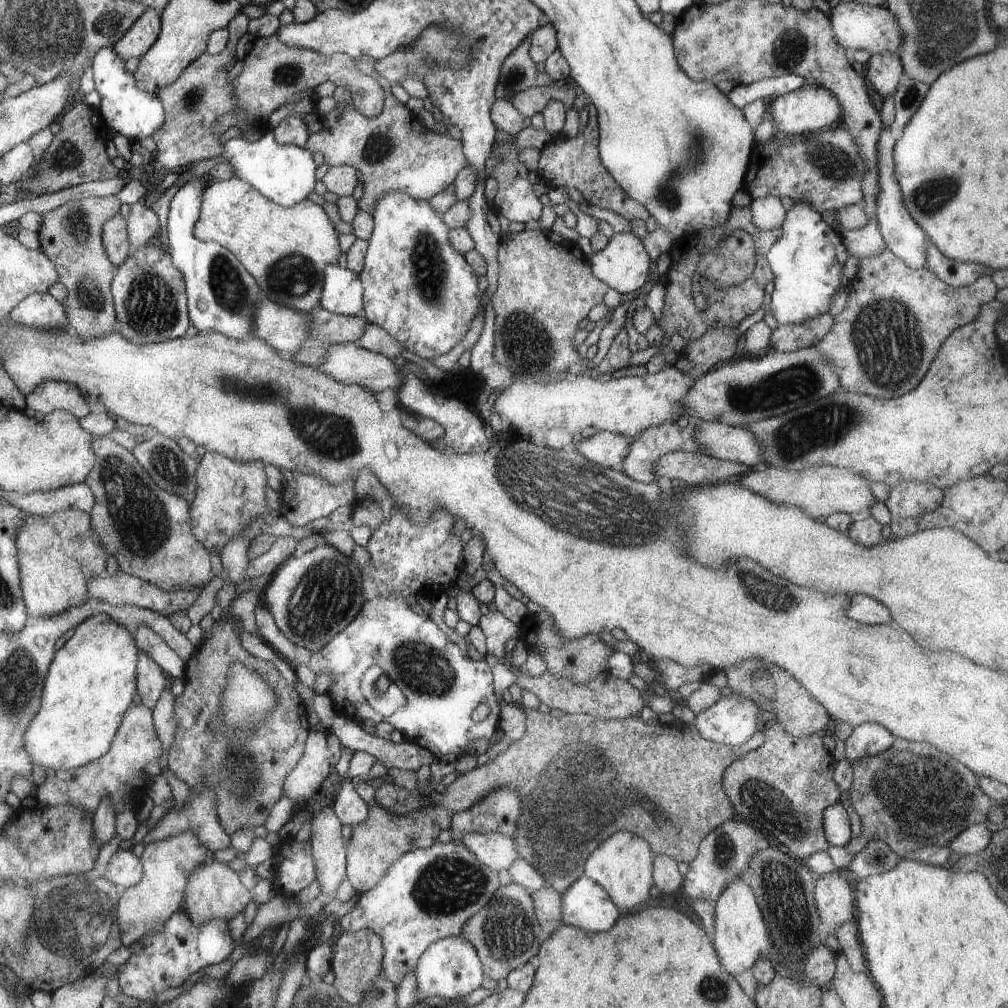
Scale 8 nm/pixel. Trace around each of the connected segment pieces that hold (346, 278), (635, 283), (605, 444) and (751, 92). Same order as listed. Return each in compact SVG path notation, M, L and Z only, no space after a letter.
M325 266L323 270L323 292L321 292L321 308L337 314L337 316L359 316L363 318L363 282L359 274L335 266Z
M613 234L609 244L603 250L593 252L593 256L587 260L589 266L593 268L593 276L603 284L607 284L609 290L617 290L619 294L629 294L633 290L639 290L649 280L651 258L649 254L645 254L645 246L641 244L641 240L633 234Z
M597 432L595 436L579 442L577 454L581 454L593 464L599 464L611 470L615 464L623 462L623 458L629 454L629 446L631 446L631 440L623 434Z
M781 76L781 78L769 78L769 80L761 80L761 82L753 82L749 86L735 86L727 98L733 106L743 108L755 100L763 100L763 98L777 98L783 94L789 94L801 86L813 86L813 82L807 82L801 76Z

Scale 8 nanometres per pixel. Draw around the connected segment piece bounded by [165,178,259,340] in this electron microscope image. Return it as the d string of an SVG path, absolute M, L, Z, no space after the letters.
M193 178L177 188L171 198L167 214L167 254L173 260L173 266L183 274L185 294L187 294L187 312L193 326L205 334L223 334L229 340L241 340L253 326L255 298L259 294L257 280L247 272L241 260L221 246L219 242L201 242L193 238L193 224L201 214L205 184L199 178Z

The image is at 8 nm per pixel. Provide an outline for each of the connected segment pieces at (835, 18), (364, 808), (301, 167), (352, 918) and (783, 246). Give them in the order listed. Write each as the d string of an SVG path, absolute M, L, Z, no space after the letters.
M837 2L831 6L831 26L835 32L835 40L839 46L843 46L847 52L855 50L867 50L871 56L873 54L901 54L903 46L903 30L899 26L899 20L885 8L885 6L863 6L855 2Z
M343 778L341 790L333 796L331 808L339 818L339 822L347 826L359 826L369 818L369 806L353 790L351 778Z
M265 132L263 138L253 144L245 138L231 138L225 142L225 152L221 156L225 156L225 160L233 166L235 178L251 184L265 198L283 208L293 208L305 202L305 198L313 192L317 164L313 162L311 152L297 146L281 146L271 132Z
M435 842L425 850L411 850L393 862L381 882L361 894L355 908L337 922L343 932L371 930L381 936L385 946L385 978L397 988L415 970L425 948L439 940L461 936L469 918L497 894L499 886L497 870L479 862L463 842Z
M795 200L795 206L785 214L781 230L783 234L779 242L775 242L765 254L767 264L775 274L769 306L779 326L799 326L821 314L827 314L835 292L841 288L841 268L849 254L839 232L831 230L821 220L821 214L803 200Z

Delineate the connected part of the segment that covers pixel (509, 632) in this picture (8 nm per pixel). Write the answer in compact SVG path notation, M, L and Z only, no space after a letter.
M489 612L489 614L483 614L479 618L479 624L477 628L481 628L487 636L487 654L493 656L493 658L507 658L509 654L505 652L505 642L509 638L519 638L517 632L519 632L519 626L513 624L511 620L507 620L503 614L499 612Z

